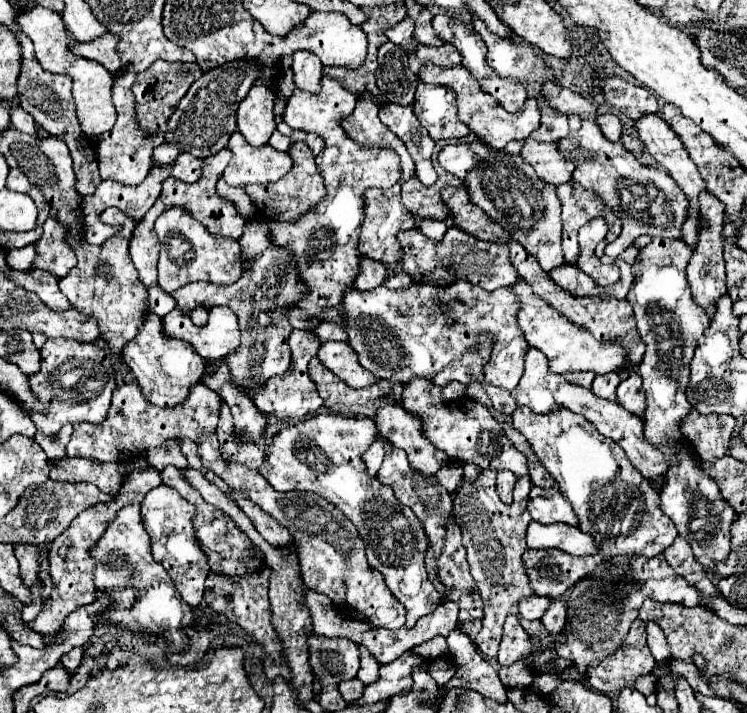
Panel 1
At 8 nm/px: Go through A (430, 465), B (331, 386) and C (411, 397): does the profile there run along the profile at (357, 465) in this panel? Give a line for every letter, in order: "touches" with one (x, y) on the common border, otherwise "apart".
A: touches (375, 425)
B: touches (351, 416)
C: apart

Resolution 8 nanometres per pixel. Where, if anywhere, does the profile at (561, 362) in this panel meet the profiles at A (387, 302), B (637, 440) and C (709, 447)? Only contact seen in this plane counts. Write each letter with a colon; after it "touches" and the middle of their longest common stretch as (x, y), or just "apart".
A: touches (517, 316)
B: touches (546, 359)
C: apart

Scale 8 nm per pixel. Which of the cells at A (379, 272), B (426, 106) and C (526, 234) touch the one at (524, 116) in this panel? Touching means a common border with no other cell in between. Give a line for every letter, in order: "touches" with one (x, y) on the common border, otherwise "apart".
A: apart
B: touches (455, 101)
C: touches (487, 143)

